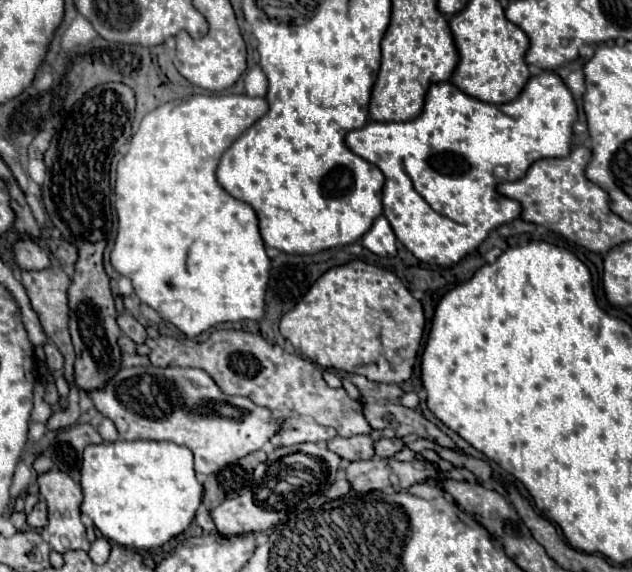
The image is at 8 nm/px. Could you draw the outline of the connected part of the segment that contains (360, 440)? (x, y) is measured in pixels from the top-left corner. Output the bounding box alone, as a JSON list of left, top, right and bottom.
[327,435,373,461]

